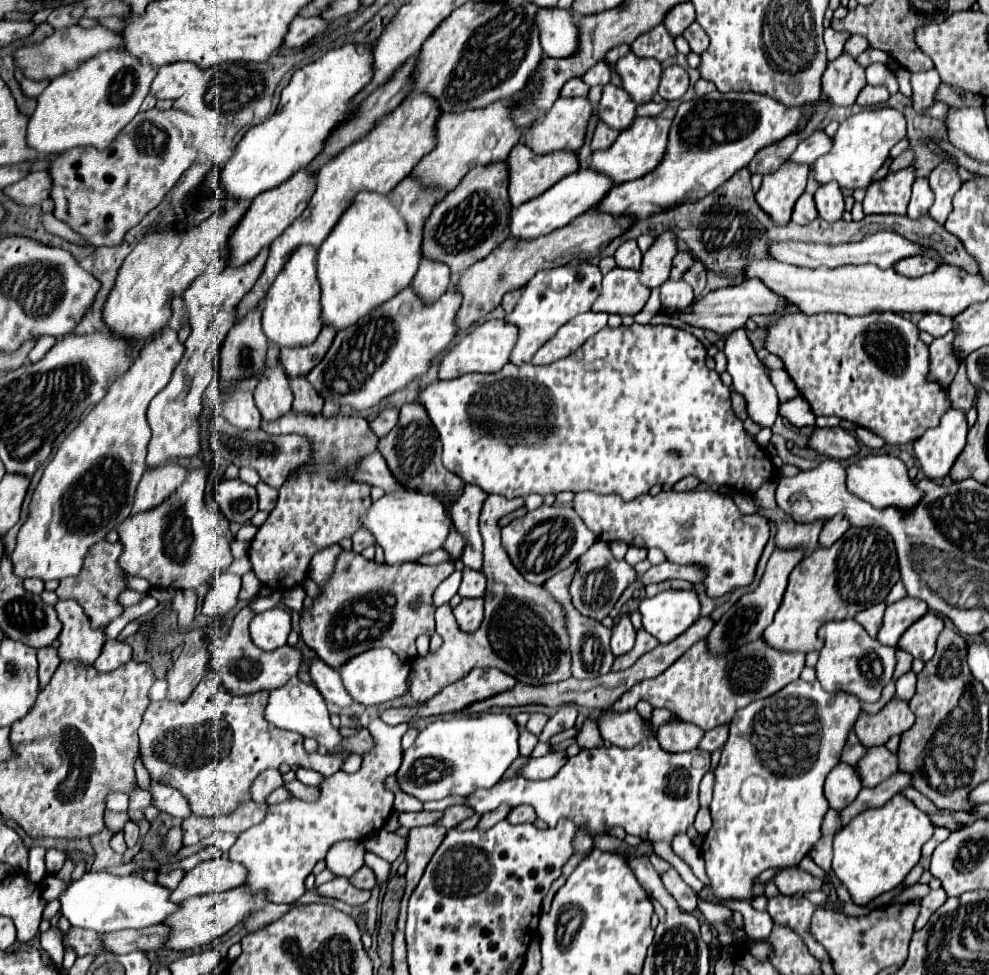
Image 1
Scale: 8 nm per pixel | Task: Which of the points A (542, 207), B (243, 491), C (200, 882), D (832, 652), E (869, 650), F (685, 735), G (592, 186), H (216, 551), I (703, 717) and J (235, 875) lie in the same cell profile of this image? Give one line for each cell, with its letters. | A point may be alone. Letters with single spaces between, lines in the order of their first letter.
A G
B
C J
D E
F
H
I

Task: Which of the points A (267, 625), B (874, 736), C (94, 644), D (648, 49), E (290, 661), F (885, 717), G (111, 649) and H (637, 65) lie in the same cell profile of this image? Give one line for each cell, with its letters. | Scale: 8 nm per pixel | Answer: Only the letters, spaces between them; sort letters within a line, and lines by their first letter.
A
B F
C
D
E
G
H

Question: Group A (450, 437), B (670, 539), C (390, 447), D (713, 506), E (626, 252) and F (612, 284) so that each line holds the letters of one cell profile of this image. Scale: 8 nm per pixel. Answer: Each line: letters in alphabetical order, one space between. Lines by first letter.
A
B D
C
E
F

